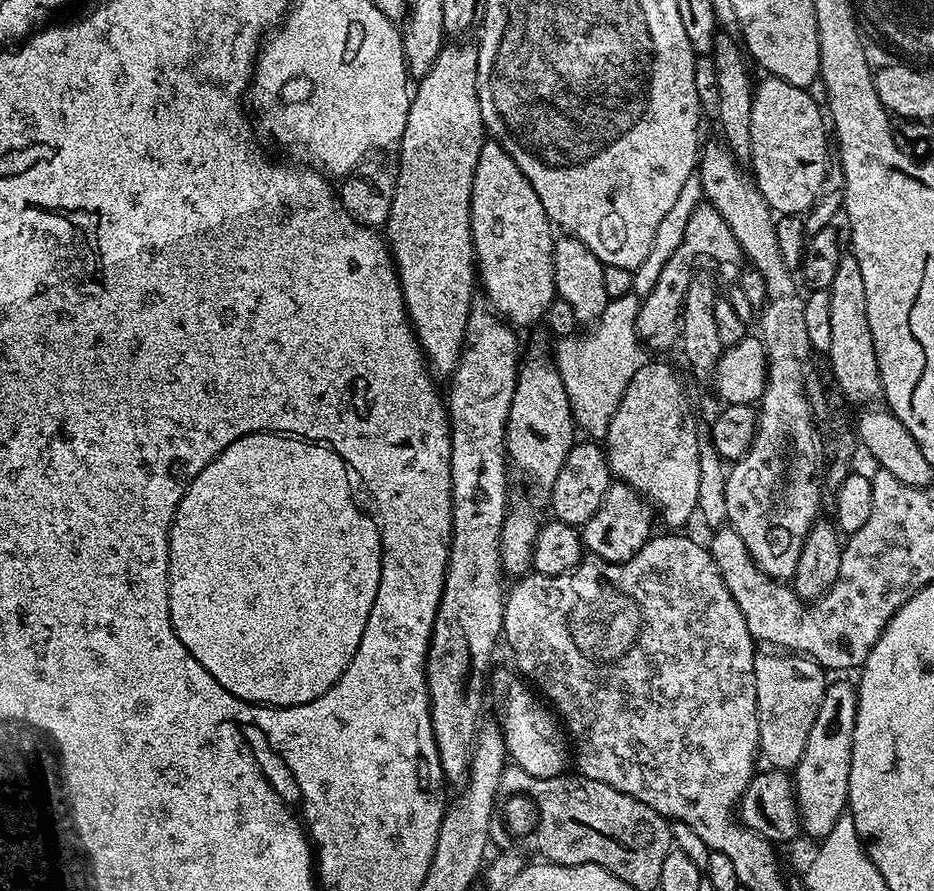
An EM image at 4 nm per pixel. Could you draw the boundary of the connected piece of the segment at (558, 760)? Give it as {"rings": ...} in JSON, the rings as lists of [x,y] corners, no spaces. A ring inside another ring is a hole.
{"rings":[[[520,684],[510,685],[508,697],[504,700],[502,731],[508,755],[515,767],[526,770],[526,774],[534,774],[538,778],[561,775],[567,769],[564,767],[570,764],[570,744],[561,721],[531,687]]]}

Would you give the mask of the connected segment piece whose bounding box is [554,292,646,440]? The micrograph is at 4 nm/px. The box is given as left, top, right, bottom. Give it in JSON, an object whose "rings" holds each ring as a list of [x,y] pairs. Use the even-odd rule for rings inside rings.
{"rings":[[[631,292],[619,298],[609,299],[602,316],[597,320],[586,334],[567,336],[557,341],[556,356],[554,363],[567,388],[567,396],[572,404],[572,417],[577,427],[594,440],[602,440],[607,437],[610,422],[625,396],[626,388],[634,378],[638,370],[645,367],[646,350],[638,335],[637,318],[641,306],[641,297]]]}

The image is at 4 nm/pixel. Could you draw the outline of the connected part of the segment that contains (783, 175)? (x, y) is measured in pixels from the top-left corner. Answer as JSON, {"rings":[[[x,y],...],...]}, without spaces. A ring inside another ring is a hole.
{"rings":[[[768,74],[763,78],[752,93],[750,172],[773,213],[804,214],[826,188],[828,140],[830,144],[826,116],[808,88],[794,86],[781,76]]]}

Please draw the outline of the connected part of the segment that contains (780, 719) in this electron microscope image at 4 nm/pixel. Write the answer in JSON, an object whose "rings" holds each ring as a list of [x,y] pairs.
{"rings":[[[760,650],[754,662],[754,682],[758,702],[760,756],[768,759],[773,769],[792,770],[806,750],[810,726],[818,718],[826,687],[825,669],[809,656],[791,650]]]}

